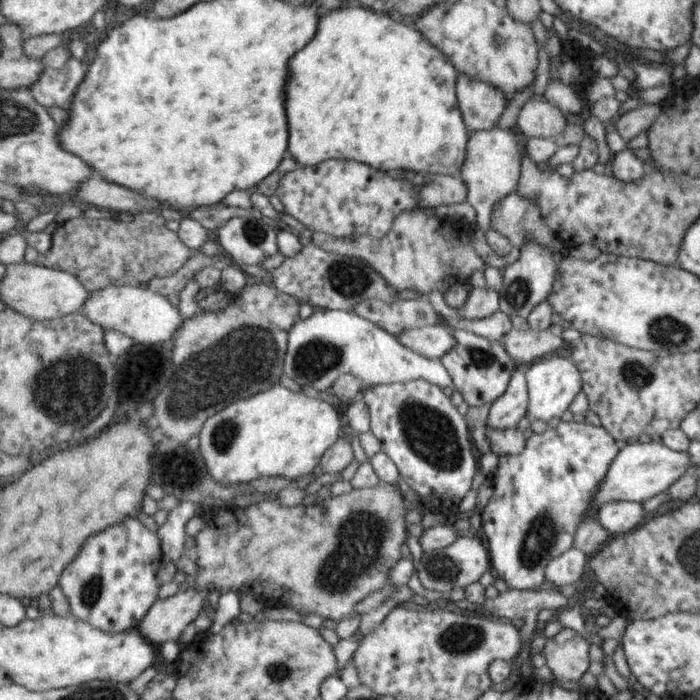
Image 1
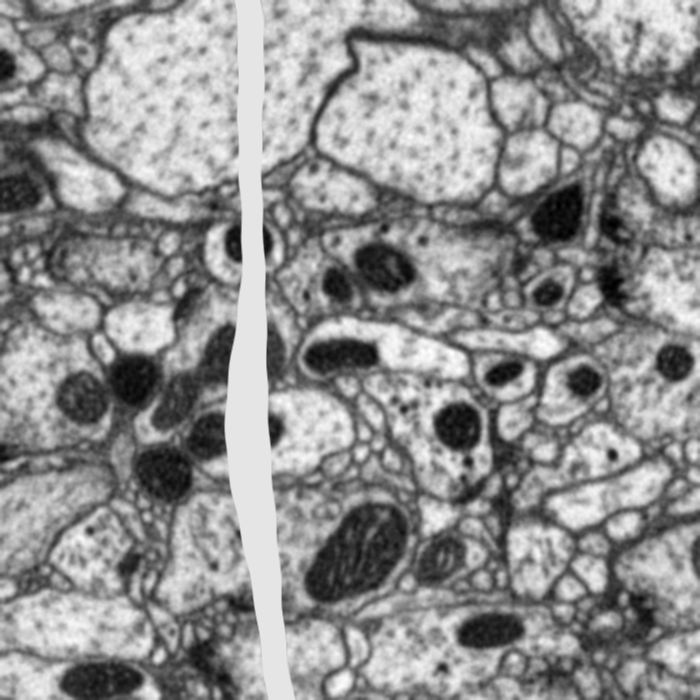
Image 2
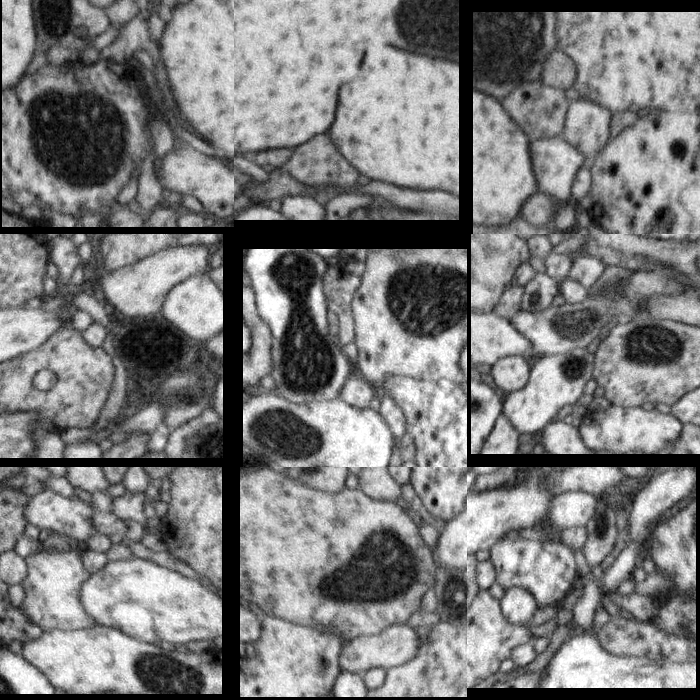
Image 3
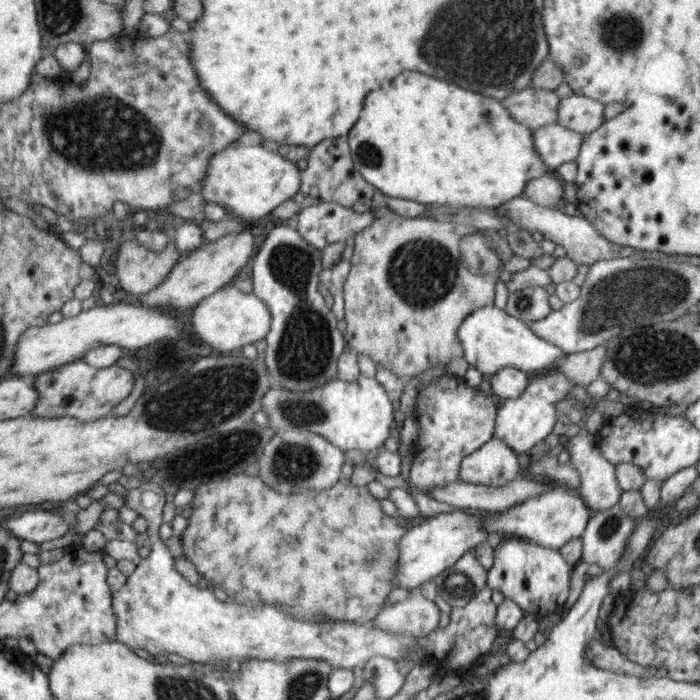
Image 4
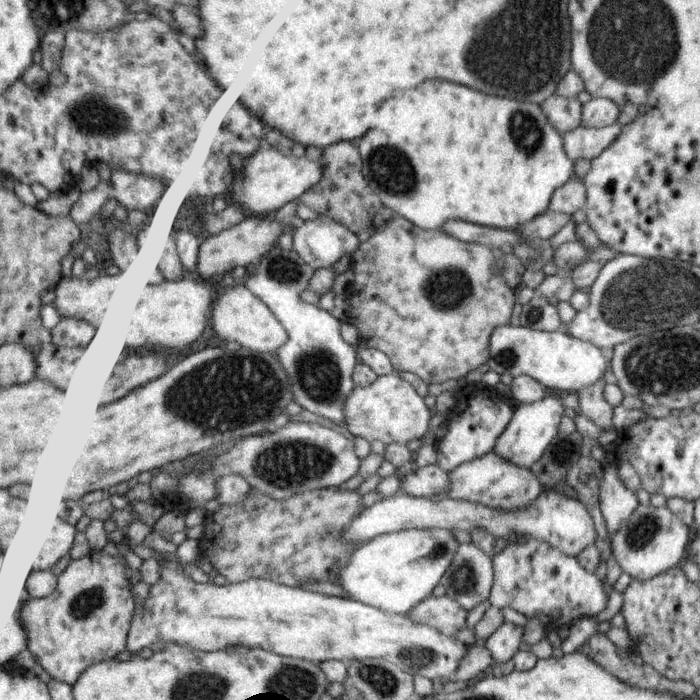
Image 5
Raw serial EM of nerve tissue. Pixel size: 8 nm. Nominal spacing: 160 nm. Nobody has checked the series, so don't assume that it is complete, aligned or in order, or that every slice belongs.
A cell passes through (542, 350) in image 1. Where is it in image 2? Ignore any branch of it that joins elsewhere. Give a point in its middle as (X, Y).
(585, 334)

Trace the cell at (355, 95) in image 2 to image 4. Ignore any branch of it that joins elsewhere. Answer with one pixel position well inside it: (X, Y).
(449, 147)

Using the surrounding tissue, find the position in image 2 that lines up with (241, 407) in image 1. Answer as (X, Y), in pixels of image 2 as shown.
(210, 419)

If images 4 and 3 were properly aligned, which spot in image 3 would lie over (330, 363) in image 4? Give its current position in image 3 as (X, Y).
(344, 385)

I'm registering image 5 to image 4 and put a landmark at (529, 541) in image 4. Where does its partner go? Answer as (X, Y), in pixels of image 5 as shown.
(540, 550)

